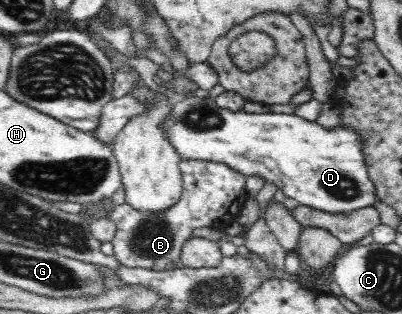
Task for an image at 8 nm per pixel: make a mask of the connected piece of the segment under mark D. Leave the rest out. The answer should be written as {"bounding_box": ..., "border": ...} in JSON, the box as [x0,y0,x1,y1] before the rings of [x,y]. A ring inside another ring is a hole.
{"bounding_box":[165,95,378,216],"border":[[[196,95],[173,105],[165,127],[182,160],[219,161],[246,177],[263,175],[300,206],[347,216],[378,201],[364,154],[366,138],[343,123],[324,128],[297,113],[234,113],[218,106],[214,97]]]}

